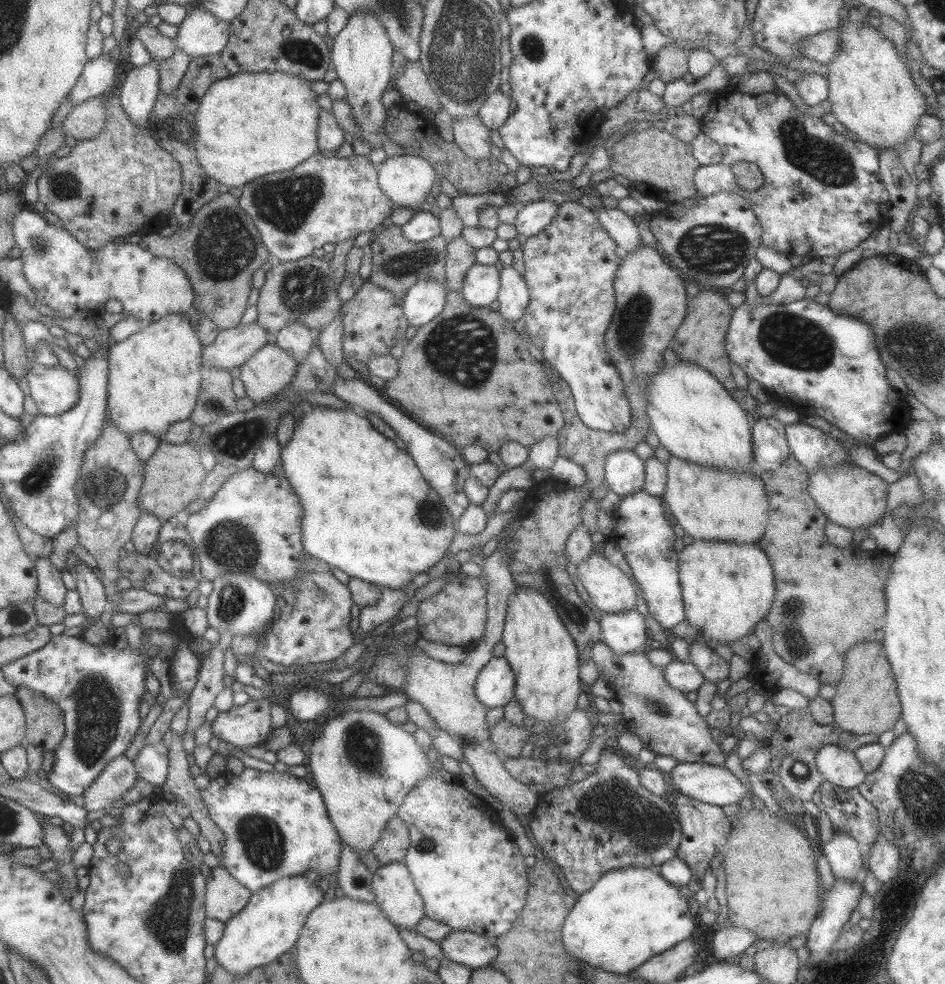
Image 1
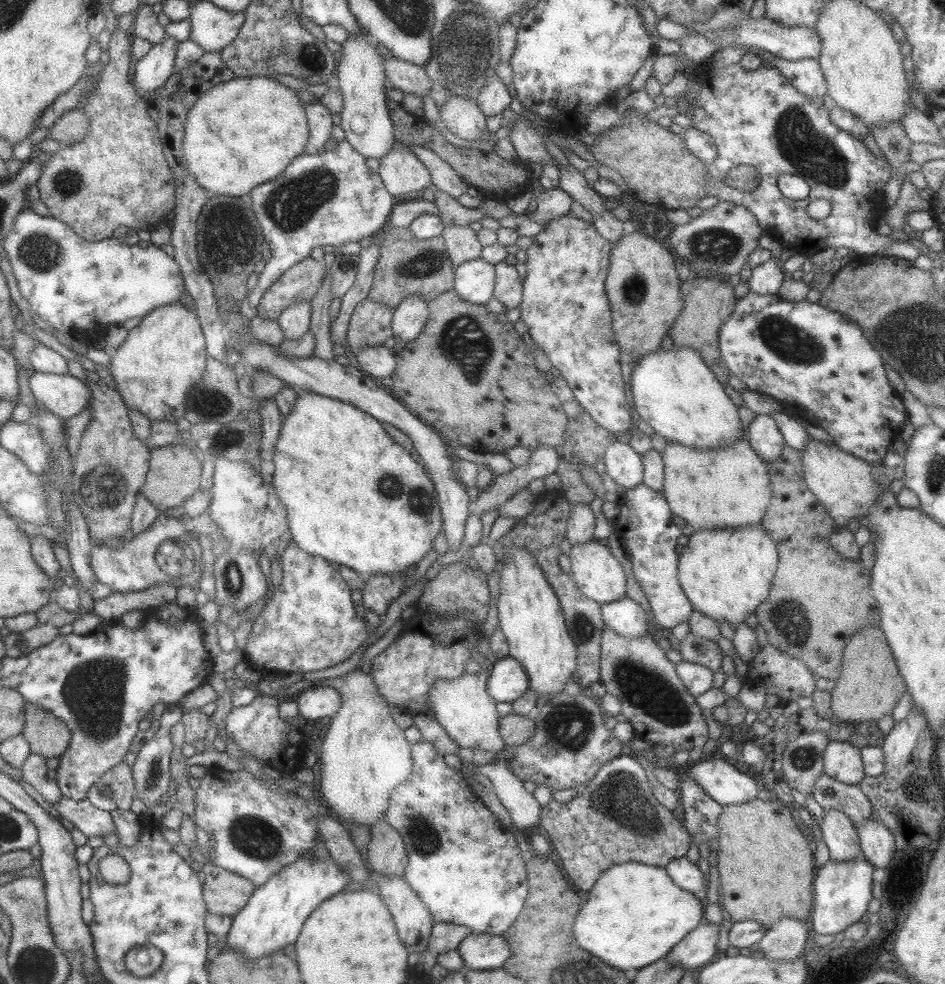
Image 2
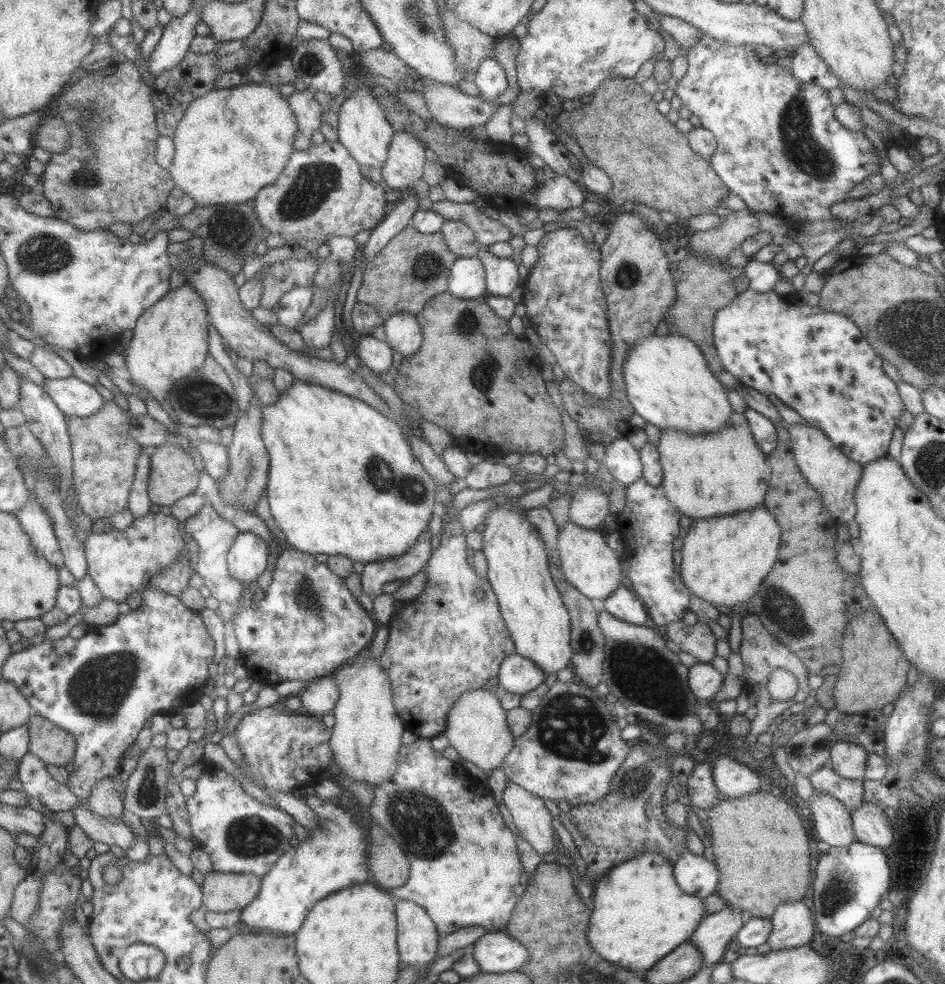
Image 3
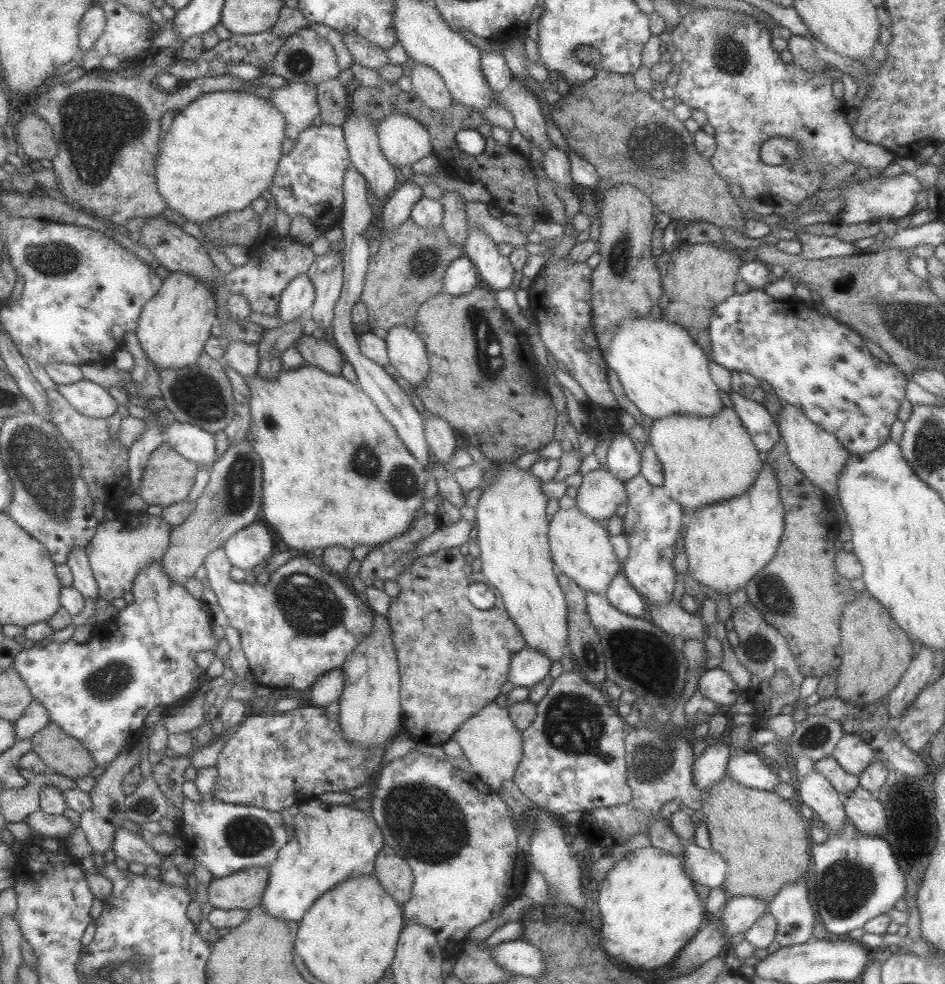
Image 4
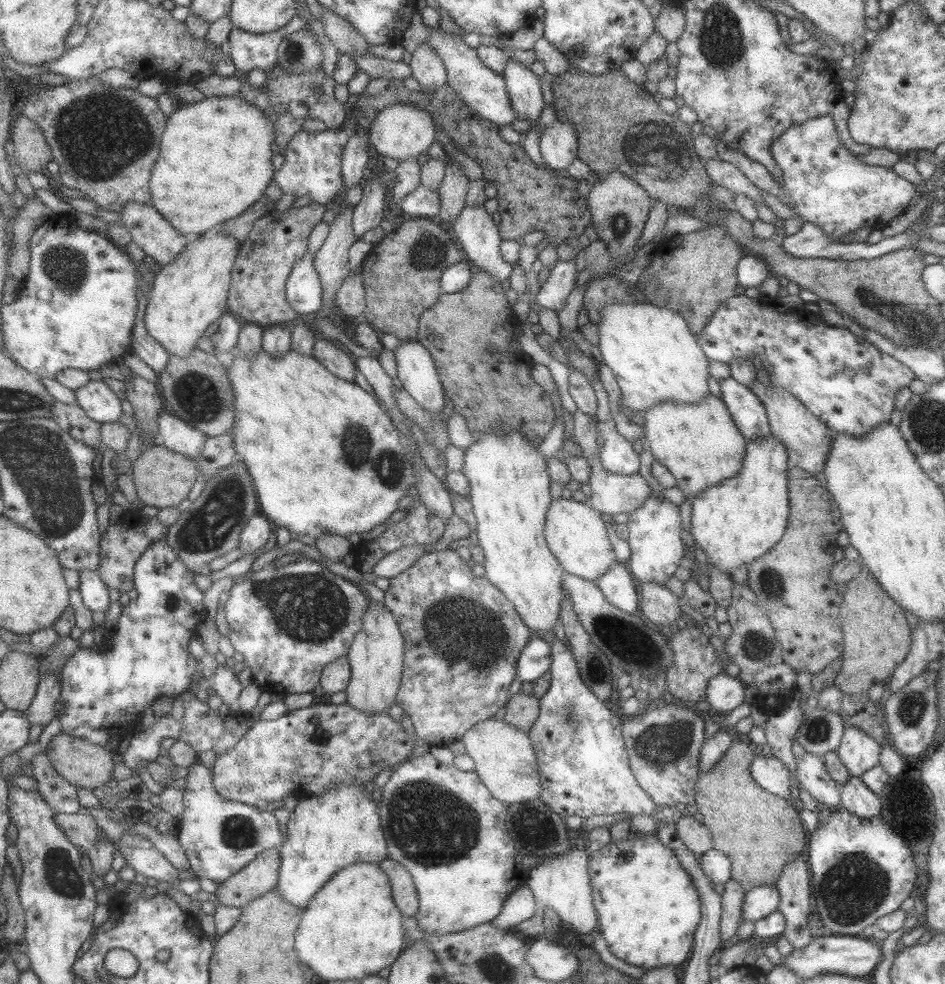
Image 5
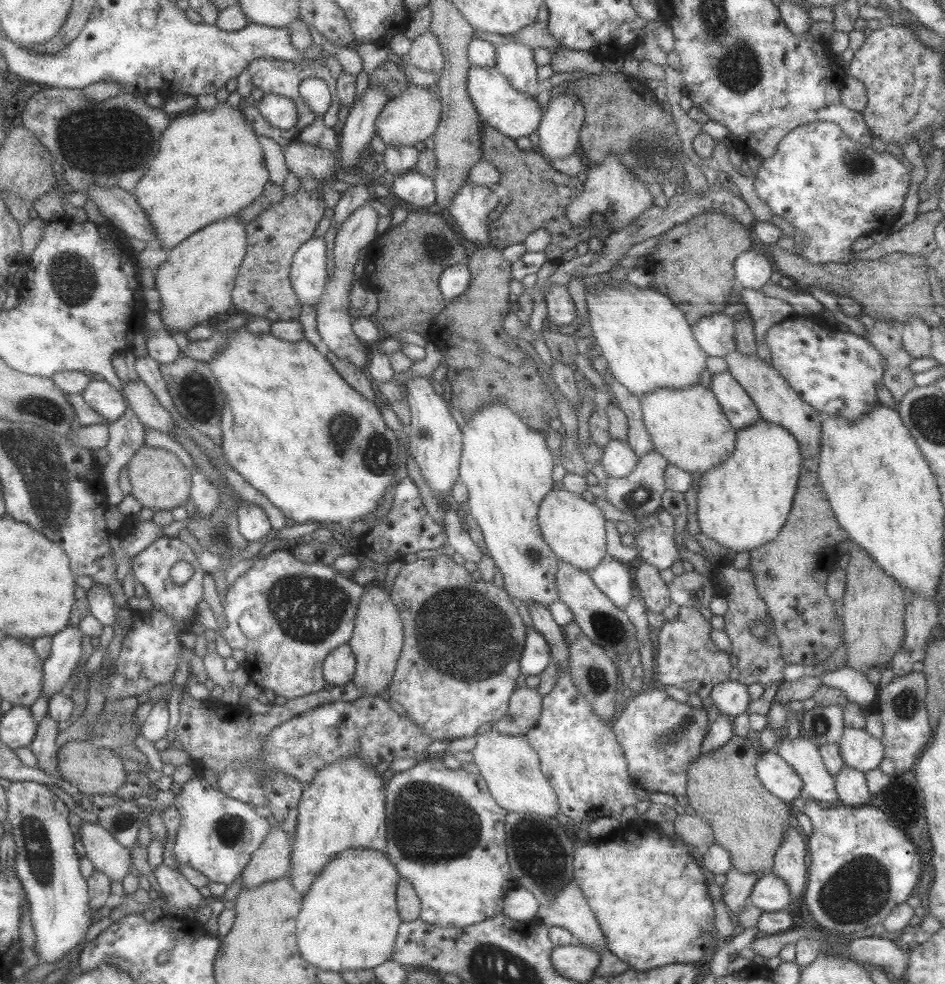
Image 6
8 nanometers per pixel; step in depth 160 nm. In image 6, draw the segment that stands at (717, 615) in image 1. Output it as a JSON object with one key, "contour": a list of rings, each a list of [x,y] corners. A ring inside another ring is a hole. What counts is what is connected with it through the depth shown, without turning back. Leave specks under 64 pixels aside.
{"contour":[[[763,419],[756,420],[754,424],[748,426],[747,428],[742,428],[741,430],[735,431],[735,450],[729,455],[729,458],[725,461],[719,463],[715,469],[703,473],[698,481],[698,491],[696,494],[696,520],[701,534],[715,540],[717,544],[723,546],[728,550],[729,555],[735,554],[737,552],[750,552],[757,548],[758,546],[763,546],[767,542],[773,540],[777,533],[781,530],[781,527],[785,524],[787,520],[789,511],[792,507],[793,495],[796,491],[796,484],[799,478],[799,472],[801,472],[802,461],[801,453],[799,452],[798,442],[781,426],[777,424],[771,424]]]}

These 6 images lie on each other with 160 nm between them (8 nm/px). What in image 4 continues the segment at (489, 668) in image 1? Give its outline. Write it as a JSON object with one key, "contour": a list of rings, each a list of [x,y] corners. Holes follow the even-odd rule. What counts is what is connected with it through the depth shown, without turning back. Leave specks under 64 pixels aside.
{"contour":[[[525,646],[511,655],[507,681],[511,682],[513,687],[530,689],[549,674],[551,664],[544,654]]]}

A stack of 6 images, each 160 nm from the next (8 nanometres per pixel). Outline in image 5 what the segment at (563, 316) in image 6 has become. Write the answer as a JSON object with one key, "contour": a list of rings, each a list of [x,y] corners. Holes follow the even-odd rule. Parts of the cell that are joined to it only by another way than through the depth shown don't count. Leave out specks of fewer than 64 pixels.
{"contour":[[[557,260],[550,269],[547,279],[534,294],[534,304],[557,312],[565,305],[565,298],[575,283],[577,270],[574,260]]]}

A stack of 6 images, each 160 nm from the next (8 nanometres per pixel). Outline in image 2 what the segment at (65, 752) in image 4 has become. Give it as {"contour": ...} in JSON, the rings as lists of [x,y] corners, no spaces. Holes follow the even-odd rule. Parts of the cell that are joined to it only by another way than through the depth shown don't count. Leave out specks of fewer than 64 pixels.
{"contour":[[[24,702],[24,725],[21,735],[28,742],[30,752],[44,758],[58,757],[70,741],[66,724],[48,710]]]}

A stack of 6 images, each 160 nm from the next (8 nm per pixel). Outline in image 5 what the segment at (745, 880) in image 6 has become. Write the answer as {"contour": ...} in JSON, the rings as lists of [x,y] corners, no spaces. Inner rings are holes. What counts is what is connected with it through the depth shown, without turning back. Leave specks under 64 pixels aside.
{"contour":[[[734,881],[725,883],[720,903],[720,921],[718,926],[719,941],[723,946],[729,945],[734,939],[737,927],[742,920],[741,905],[746,890]]]}

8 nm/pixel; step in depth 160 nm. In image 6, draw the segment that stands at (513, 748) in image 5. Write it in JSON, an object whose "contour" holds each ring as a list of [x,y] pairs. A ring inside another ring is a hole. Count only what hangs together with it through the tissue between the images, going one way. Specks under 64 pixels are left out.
{"contour":[[[490,729],[474,735],[475,744],[470,750],[478,774],[487,785],[497,806],[507,812],[533,812],[545,818],[555,817],[559,805],[551,785],[540,771],[540,762],[525,735],[508,735]]]}

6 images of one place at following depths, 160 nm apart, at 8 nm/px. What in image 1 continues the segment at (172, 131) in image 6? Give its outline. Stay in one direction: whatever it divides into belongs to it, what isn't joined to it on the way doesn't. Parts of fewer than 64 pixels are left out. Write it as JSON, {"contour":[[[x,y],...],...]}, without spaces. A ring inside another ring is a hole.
{"contour":[[[281,71],[229,74],[212,82],[200,98],[194,124],[196,159],[206,176],[226,187],[242,187],[252,178],[291,170],[318,152],[317,124],[321,108],[311,83]]]}

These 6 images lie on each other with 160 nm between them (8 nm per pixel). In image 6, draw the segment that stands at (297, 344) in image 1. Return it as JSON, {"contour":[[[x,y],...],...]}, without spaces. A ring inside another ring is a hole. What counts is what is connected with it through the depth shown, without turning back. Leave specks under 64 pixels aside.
{"contour":[[[311,237],[303,242],[293,255],[288,277],[291,288],[300,304],[316,307],[324,293],[327,272],[325,271],[325,250],[322,237]]]}

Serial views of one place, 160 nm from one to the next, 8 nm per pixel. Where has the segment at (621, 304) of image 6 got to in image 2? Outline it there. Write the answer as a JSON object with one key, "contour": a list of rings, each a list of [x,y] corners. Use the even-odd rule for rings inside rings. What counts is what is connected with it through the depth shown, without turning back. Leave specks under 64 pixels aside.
{"contour":[[[673,347],[667,351],[659,348],[645,355],[633,369],[630,383],[634,408],[640,420],[651,426],[655,434],[663,436],[666,442],[676,442],[701,452],[725,448],[742,436],[742,422],[738,415],[738,407],[729,400],[724,388],[725,386],[718,382],[711,370],[703,363],[699,353],[688,347]]]}

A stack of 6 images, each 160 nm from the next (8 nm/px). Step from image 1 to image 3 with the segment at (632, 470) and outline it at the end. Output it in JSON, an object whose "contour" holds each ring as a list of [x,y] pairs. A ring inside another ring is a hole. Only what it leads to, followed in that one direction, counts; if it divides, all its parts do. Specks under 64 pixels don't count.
{"contour":[[[621,437],[604,445],[603,464],[617,482],[628,485],[642,478],[642,465],[638,449]]]}

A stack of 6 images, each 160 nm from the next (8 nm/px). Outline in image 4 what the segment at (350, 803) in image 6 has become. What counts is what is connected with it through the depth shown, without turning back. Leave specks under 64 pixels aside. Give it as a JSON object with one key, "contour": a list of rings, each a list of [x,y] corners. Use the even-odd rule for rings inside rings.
{"contour":[[[310,798],[299,804],[292,825],[293,836],[288,838],[287,843],[278,850],[276,859],[267,866],[269,880],[259,906],[277,920],[299,923],[303,913],[327,890],[351,878],[372,875],[376,854],[384,846],[384,841],[371,814],[355,810],[352,804],[336,806],[320,802],[318,798]]]}

